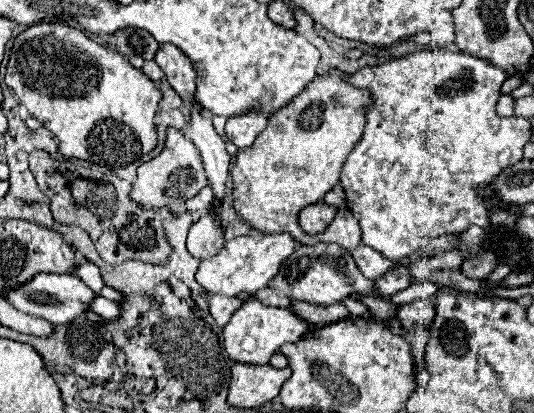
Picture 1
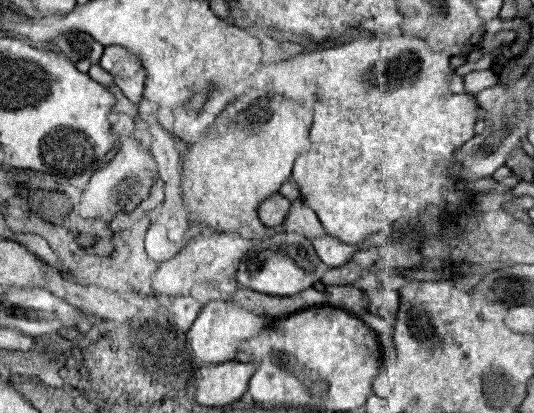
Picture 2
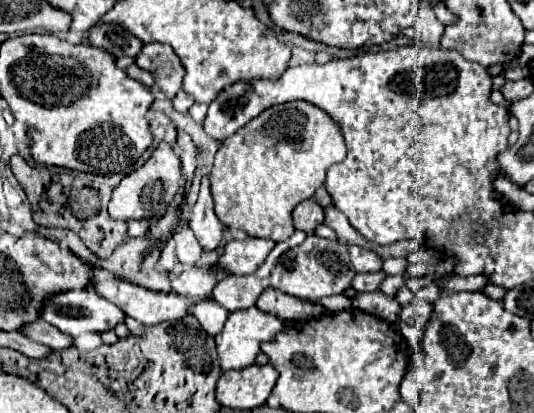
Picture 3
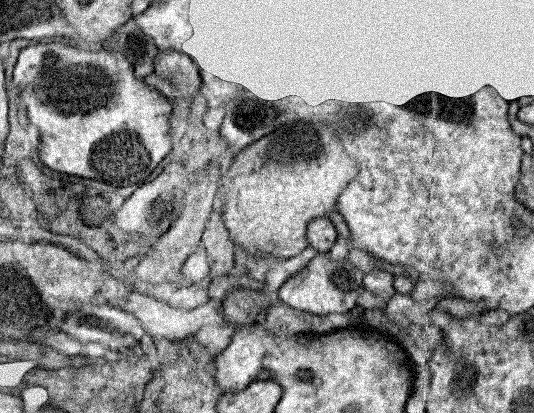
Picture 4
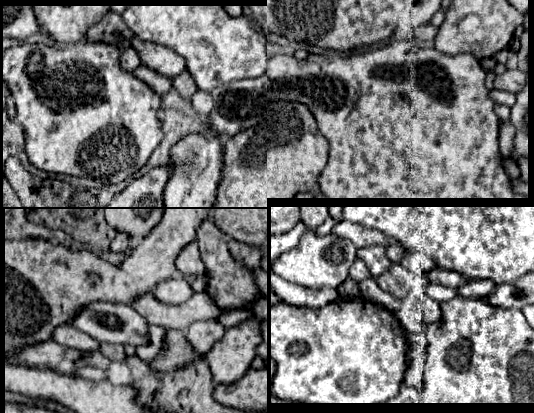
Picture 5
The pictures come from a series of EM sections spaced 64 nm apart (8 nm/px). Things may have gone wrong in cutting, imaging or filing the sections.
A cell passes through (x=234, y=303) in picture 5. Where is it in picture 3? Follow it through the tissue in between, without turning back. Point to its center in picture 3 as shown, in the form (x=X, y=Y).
(x=209, y=231)

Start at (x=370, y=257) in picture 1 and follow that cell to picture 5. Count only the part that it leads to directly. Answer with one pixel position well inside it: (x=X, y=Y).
(x=376, y=260)

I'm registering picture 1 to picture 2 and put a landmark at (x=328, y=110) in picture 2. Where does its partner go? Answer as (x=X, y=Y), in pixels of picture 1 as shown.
(x=378, y=123)

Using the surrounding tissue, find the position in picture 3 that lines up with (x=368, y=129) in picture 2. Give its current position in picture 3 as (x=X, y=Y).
(x=404, y=135)

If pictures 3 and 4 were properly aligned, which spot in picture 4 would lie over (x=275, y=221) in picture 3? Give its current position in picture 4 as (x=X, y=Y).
(x=287, y=236)

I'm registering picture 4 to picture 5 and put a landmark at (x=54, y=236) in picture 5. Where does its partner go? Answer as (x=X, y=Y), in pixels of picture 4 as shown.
(x=61, y=241)

